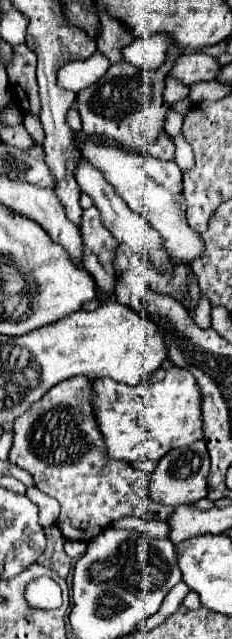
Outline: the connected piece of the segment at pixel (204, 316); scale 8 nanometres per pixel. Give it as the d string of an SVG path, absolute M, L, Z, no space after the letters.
M200 297L198 307L193 315L194 322L202 329L211 327L211 305L207 297Z

